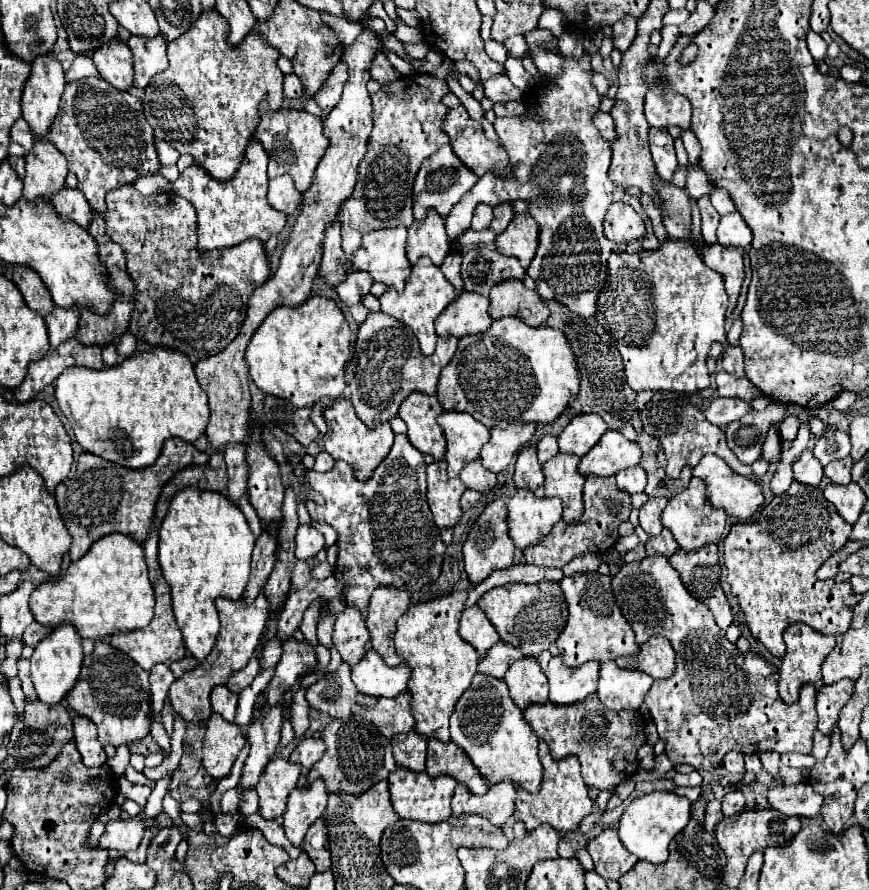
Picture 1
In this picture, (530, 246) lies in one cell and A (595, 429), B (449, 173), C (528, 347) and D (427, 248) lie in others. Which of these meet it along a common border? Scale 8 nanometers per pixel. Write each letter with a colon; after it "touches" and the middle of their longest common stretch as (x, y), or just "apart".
A: apart
B: apart
C: apart
D: apart

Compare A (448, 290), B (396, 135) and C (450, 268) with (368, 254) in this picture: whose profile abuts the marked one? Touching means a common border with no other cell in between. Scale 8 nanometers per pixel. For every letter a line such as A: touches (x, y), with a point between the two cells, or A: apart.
A: touches (404, 283)
B: touches (374, 230)
C: apart

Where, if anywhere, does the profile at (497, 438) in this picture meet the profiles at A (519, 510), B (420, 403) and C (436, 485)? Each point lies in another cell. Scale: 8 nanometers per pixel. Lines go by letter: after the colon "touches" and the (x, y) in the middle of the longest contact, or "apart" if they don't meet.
A: apart
B: apart
C: apart

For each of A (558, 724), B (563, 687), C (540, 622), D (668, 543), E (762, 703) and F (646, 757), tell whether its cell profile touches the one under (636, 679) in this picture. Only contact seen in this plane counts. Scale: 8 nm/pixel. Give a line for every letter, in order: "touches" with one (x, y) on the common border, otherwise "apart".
A: touches (610, 709)
B: touches (598, 677)
C: apart
D: apart
E: touches (648, 690)
F: apart

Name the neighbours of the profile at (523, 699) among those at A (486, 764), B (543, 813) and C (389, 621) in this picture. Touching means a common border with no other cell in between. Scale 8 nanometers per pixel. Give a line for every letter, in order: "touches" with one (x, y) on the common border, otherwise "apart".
A: touches (512, 698)
B: apart
C: apart

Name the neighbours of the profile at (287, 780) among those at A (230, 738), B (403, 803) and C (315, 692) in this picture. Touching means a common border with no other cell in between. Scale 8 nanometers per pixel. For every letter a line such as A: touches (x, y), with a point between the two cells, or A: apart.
A: apart
B: apart
C: apart

